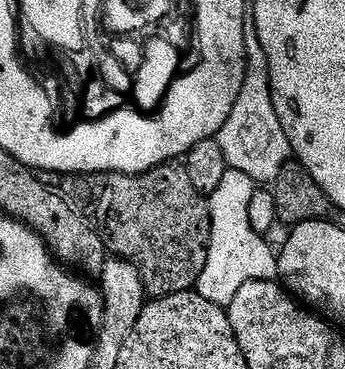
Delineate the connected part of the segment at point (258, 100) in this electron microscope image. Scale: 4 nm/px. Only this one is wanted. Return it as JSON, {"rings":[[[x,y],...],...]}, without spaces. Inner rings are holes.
{"rings":[[[250,16],[244,20],[244,43],[248,63],[242,80],[242,92],[238,92],[238,100],[234,100],[234,108],[230,108],[226,124],[222,124],[218,141],[229,170],[246,172],[246,176],[258,184],[272,184],[282,168],[288,165],[293,152],[290,140],[282,128],[282,120],[278,120],[278,112],[274,112],[266,52],[262,52],[256,21]]]}

